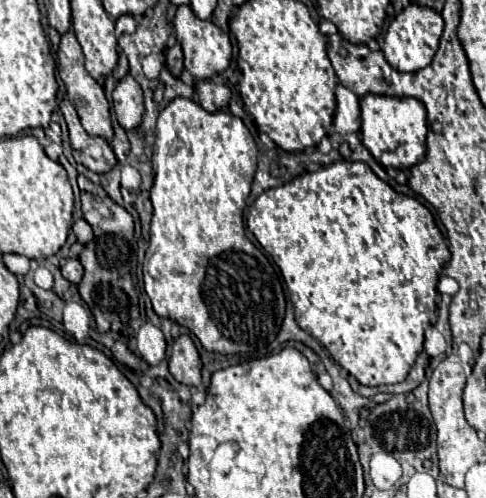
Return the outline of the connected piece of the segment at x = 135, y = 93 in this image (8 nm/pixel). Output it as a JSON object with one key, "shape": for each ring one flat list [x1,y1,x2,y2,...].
{"shape":[[131,74,121,78,113,90,113,108,119,124,125,130,133,130,143,118,143,92]]}

